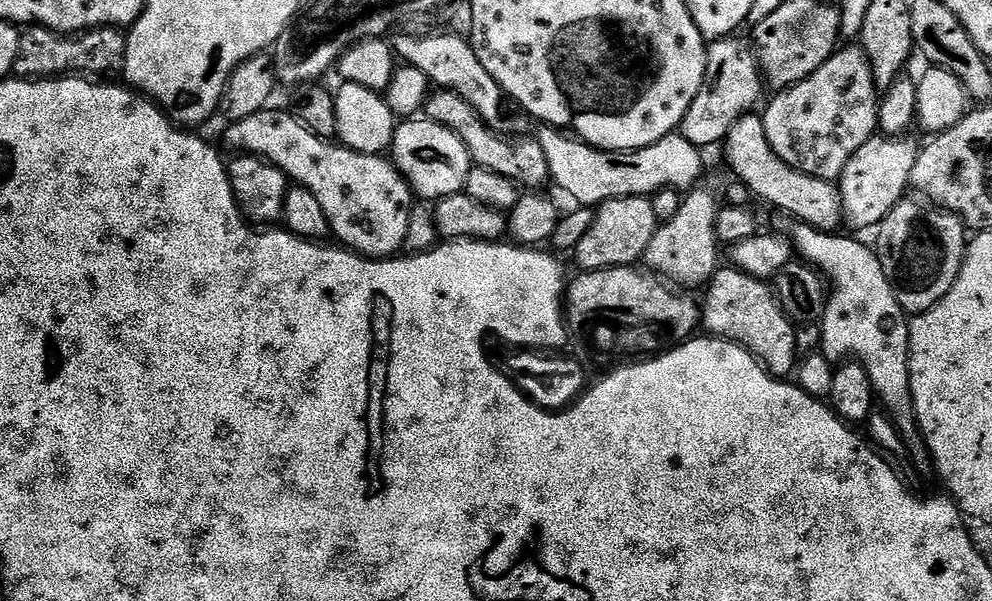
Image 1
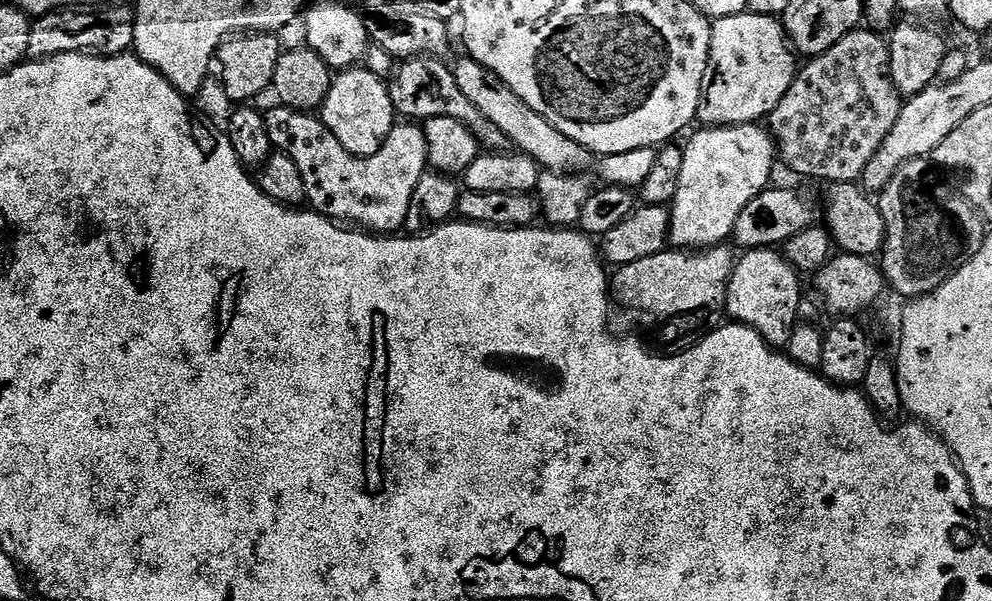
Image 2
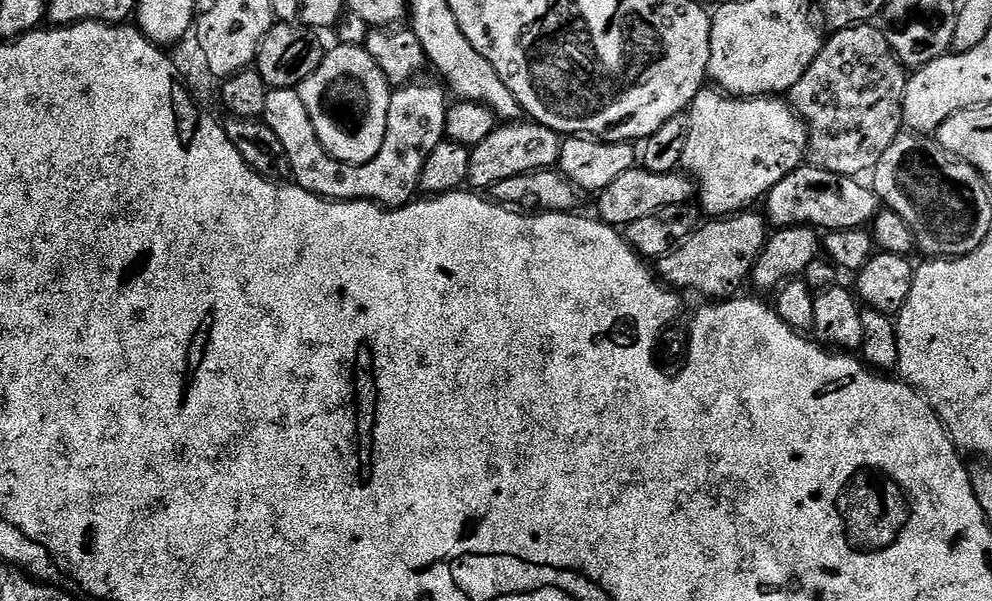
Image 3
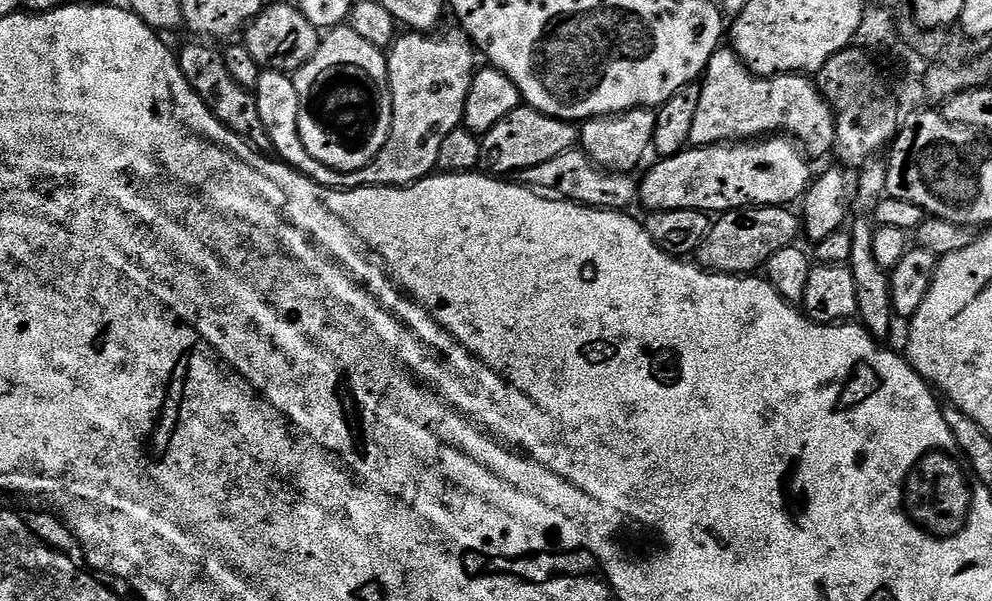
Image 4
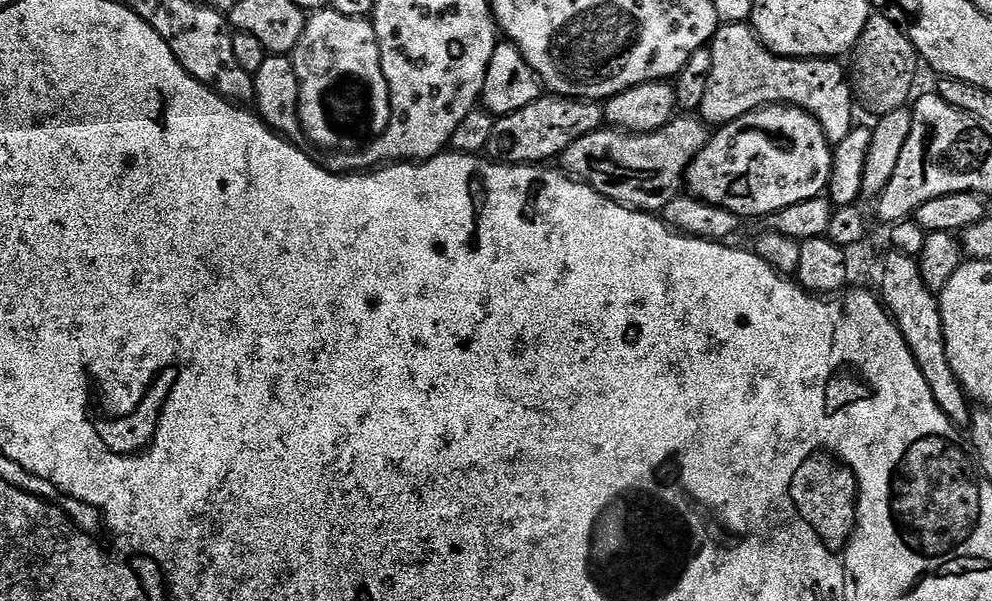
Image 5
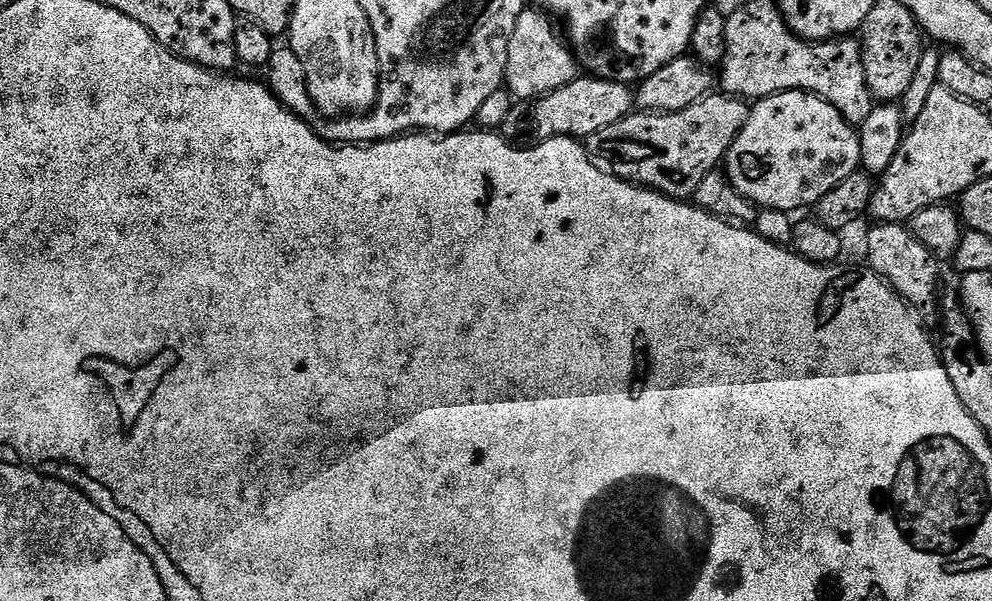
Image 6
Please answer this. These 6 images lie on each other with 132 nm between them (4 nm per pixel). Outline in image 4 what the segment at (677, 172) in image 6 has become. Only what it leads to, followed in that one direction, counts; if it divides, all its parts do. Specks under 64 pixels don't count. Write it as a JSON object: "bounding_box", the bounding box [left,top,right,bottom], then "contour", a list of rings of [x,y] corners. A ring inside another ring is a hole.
{"bounding_box":[519,150,638,210],"contour":[[[573,150],[542,162],[542,166],[527,168],[519,173],[519,183],[525,188],[535,188],[553,198],[569,200],[575,204],[585,204],[587,208],[607,208],[609,210],[628,210],[638,200],[638,180],[632,174],[617,174],[597,168],[582,150]]]}

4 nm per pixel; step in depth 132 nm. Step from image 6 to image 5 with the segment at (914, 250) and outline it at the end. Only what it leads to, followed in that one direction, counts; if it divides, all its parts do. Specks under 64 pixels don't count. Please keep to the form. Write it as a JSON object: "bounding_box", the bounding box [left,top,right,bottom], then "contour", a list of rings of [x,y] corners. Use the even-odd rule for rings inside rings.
{"bounding_box":[878,250,973,429],"contour":[[[895,250],[889,253],[884,260],[884,277],[880,280],[880,288],[878,287],[879,295],[898,330],[906,338],[906,346],[910,346],[914,362],[918,362],[922,378],[926,378],[926,386],[930,386],[930,394],[934,394],[940,409],[952,419],[957,428],[967,429],[972,421],[973,405],[968,393],[958,382],[954,370],[950,370],[950,358],[946,358],[946,338],[939,295],[932,292],[930,286],[926,286],[926,278],[922,278],[917,257]]]}

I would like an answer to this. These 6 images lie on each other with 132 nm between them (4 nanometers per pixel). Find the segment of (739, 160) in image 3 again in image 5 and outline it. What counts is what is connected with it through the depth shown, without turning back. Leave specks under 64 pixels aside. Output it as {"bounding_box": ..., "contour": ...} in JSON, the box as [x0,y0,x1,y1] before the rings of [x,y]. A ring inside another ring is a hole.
{"bounding_box":[698,23,858,146],"contour":[[[751,23],[721,24],[710,41],[714,66],[710,70],[710,82],[706,85],[706,98],[698,110],[709,125],[723,126],[750,114],[756,108],[767,108],[770,104],[791,104],[806,110],[822,126],[829,144],[835,146],[850,134],[857,123],[858,104],[854,99],[853,81],[849,69],[843,68],[836,58],[822,60],[796,60],[792,56],[775,56],[760,40]]]}

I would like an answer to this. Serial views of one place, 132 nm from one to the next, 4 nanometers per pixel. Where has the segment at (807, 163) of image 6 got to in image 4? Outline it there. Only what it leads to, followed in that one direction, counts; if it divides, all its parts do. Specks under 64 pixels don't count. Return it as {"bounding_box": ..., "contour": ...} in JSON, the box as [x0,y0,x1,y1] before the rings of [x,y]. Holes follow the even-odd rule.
{"bounding_box":[638,138,814,214],"contour":[[[788,138],[689,146],[676,156],[655,162],[638,184],[639,203],[644,203],[648,212],[698,210],[723,214],[736,208],[788,206],[793,203],[791,200],[803,197],[814,179],[805,153]]]}

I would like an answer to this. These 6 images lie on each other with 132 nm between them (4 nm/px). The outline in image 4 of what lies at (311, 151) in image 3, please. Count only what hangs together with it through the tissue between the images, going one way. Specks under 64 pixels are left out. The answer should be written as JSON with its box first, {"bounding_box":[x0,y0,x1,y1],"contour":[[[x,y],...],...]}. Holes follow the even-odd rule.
{"bounding_box":[255,26,478,188],"contour":[[[452,26],[449,32],[441,31],[439,34],[425,34],[422,32],[405,31],[395,37],[394,43],[387,53],[388,57],[388,87],[392,90],[392,125],[388,141],[383,150],[369,162],[360,172],[335,172],[330,166],[322,166],[318,158],[313,158],[310,150],[302,143],[298,134],[298,90],[295,79],[286,72],[261,71],[255,86],[256,101],[258,102],[258,115],[262,117],[262,126],[266,126],[266,134],[272,143],[271,151],[277,152],[279,159],[293,168],[295,172],[302,173],[306,178],[318,182],[327,188],[367,188],[369,186],[387,186],[389,188],[404,188],[437,171],[438,153],[442,142],[464,122],[464,107],[466,94],[470,94],[470,82],[477,71],[478,52],[464,29]]]}

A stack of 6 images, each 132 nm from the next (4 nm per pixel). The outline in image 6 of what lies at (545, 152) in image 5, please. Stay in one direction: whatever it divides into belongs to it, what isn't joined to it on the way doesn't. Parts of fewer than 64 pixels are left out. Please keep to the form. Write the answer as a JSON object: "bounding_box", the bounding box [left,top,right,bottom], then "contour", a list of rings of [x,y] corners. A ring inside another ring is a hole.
{"bounding_box":[502,74,634,142],"contour":[[[584,74],[574,82],[549,92],[547,96],[539,97],[533,112],[532,107],[528,102],[513,103],[510,118],[502,129],[505,137],[516,138],[512,136],[520,136],[525,131],[524,136],[528,139],[525,141],[528,142],[552,140],[556,136],[587,138],[598,130],[606,130],[606,126],[614,126],[614,122],[629,115],[634,108],[634,92],[629,85],[617,80],[601,80],[599,76]],[[531,124],[533,129],[528,128]]]}

